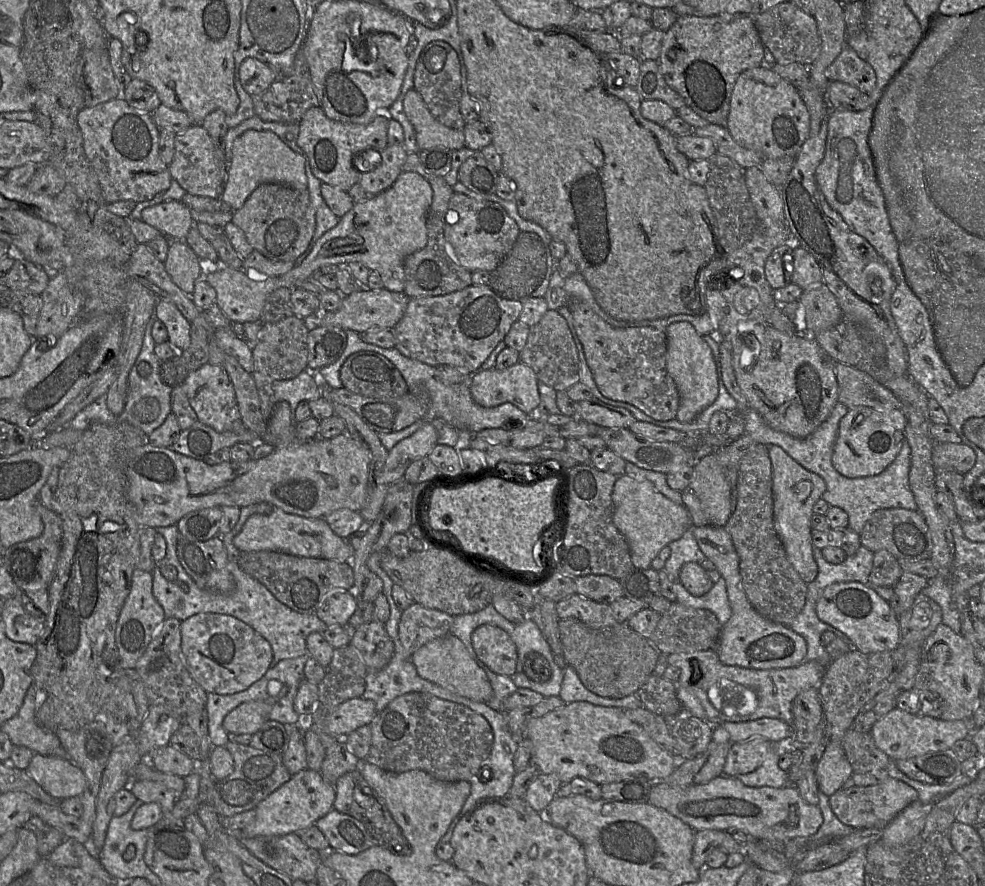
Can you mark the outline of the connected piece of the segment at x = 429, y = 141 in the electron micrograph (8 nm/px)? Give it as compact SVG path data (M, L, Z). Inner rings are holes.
M414 89L405 94L403 109L414 127L419 150L445 147L456 151L465 146L463 129L452 129L440 123L429 111L421 94Z

